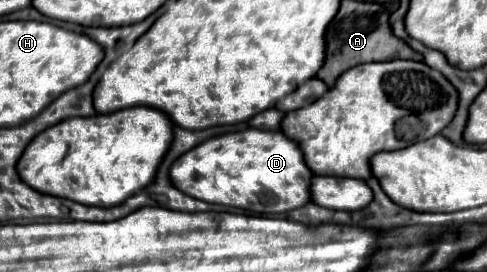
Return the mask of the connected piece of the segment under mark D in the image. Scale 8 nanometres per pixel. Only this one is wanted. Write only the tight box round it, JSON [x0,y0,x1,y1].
[169,127,313,215]

